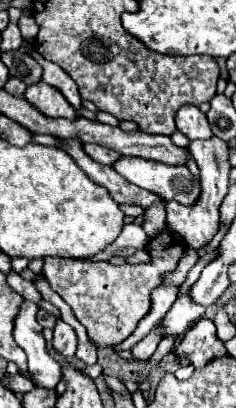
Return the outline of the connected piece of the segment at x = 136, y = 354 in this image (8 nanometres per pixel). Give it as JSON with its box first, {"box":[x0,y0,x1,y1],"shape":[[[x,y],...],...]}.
{"box":[130,322,162,362],"shape":[[[158,322],[148,336],[144,336],[138,344],[134,344],[134,348],[130,350],[132,352],[132,360],[136,362],[142,362],[142,360],[148,360],[154,352],[156,352],[156,346],[158,342],[162,340],[162,324]]]}

